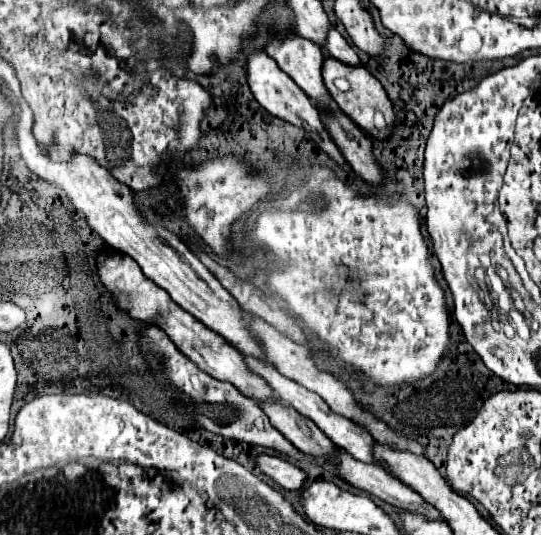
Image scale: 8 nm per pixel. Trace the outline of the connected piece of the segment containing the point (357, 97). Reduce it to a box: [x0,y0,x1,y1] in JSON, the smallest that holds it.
[323,57,395,137]

